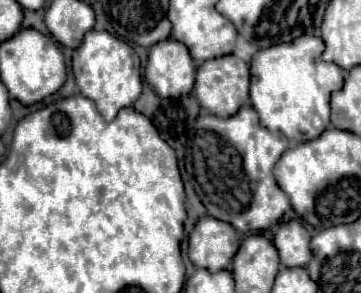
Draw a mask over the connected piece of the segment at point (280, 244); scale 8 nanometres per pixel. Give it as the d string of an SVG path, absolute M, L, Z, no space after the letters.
M290 220L276 230L274 246L280 254L280 264L288 268L306 266L312 258L310 234L298 220Z

